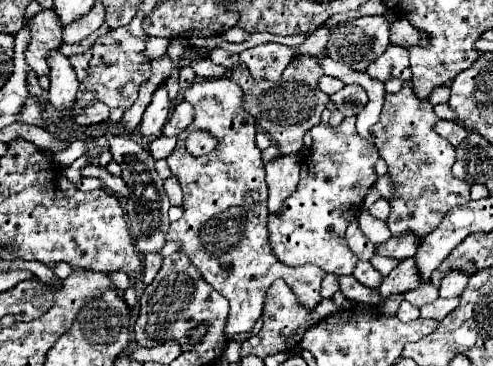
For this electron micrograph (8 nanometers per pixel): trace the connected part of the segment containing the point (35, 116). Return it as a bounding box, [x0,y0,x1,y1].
[18,97,42,125]

